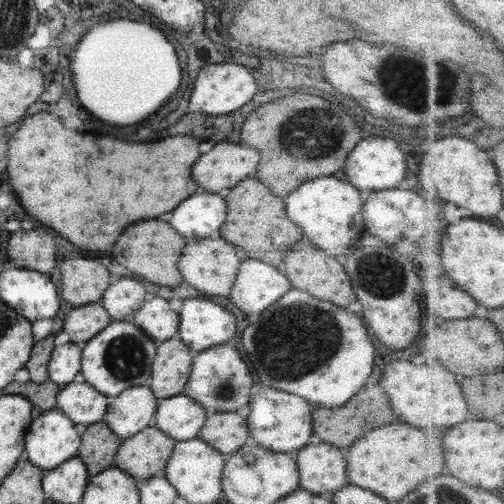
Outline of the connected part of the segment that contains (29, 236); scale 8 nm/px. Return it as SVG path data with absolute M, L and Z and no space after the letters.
M41 230L13 232L7 254L11 262L21 268L31 268L35 272L49 272L55 268L55 242L51 234Z

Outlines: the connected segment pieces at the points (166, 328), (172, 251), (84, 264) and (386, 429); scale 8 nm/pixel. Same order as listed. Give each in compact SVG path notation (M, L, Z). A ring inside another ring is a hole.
M150 295L128 318L156 344L165 342L178 333L179 315L167 302L156 295Z
M153 218L153 220L145 220L145 222L137 222L133 226L127 226L125 236L121 234L113 246L113 256L121 264L119 268L124 267L156 287L173 288L182 282L181 274L177 269L177 258L179 258L183 246L185 246L185 240L179 233L175 232L167 222ZM123 244L125 244L125 254L123 254Z
M85 258L63 260L63 264L59 264L59 272L63 274L61 299L73 307L99 303L108 286L110 270Z
M389 424L367 432L361 442L357 440L349 448L345 462L349 484L371 490L385 500L401 500L417 488L421 478L437 478L445 472L445 452L437 432L435 438L429 438L429 432L421 432L409 424Z

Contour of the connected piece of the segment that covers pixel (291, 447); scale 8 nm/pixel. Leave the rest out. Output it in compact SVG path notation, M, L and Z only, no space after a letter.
M258 386L249 396L248 406L251 411L245 420L247 432L259 446L275 453L293 455L302 446L308 444L312 422L309 404L303 398L297 398L293 394L285 394L273 388Z

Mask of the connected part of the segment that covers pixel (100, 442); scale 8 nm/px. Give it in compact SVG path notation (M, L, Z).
M102 420L83 427L79 439L81 439L81 444L79 444L76 457L81 459L89 476L99 474L105 468L113 465L113 458L115 458L120 441Z

